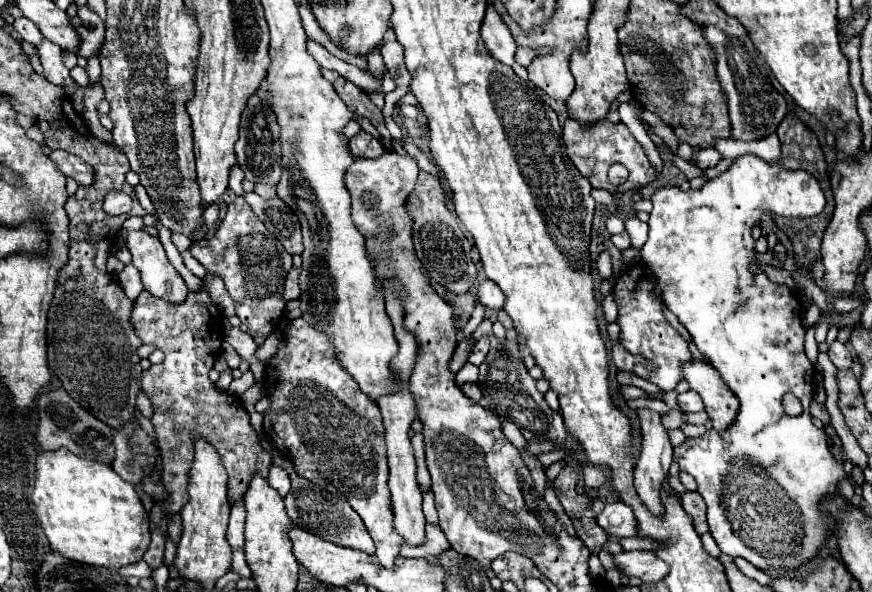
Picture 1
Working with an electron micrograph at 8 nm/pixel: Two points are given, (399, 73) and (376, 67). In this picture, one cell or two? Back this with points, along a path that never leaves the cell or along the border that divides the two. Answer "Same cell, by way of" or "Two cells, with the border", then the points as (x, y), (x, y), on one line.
Two cells, with the border (384, 43), (384, 46), (382, 46), (381, 49), (381, 54), (384, 58), (384, 64), (386, 64), (387, 71)

